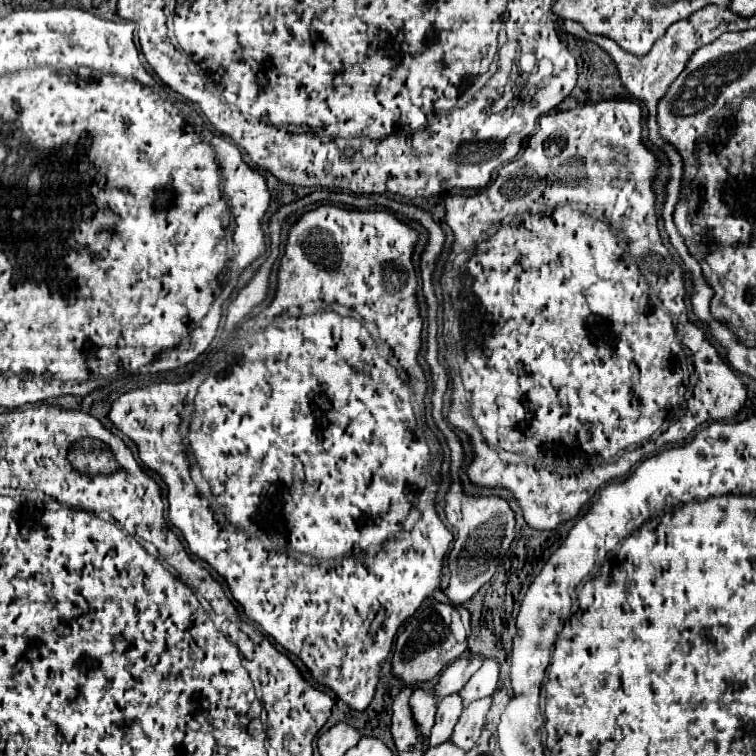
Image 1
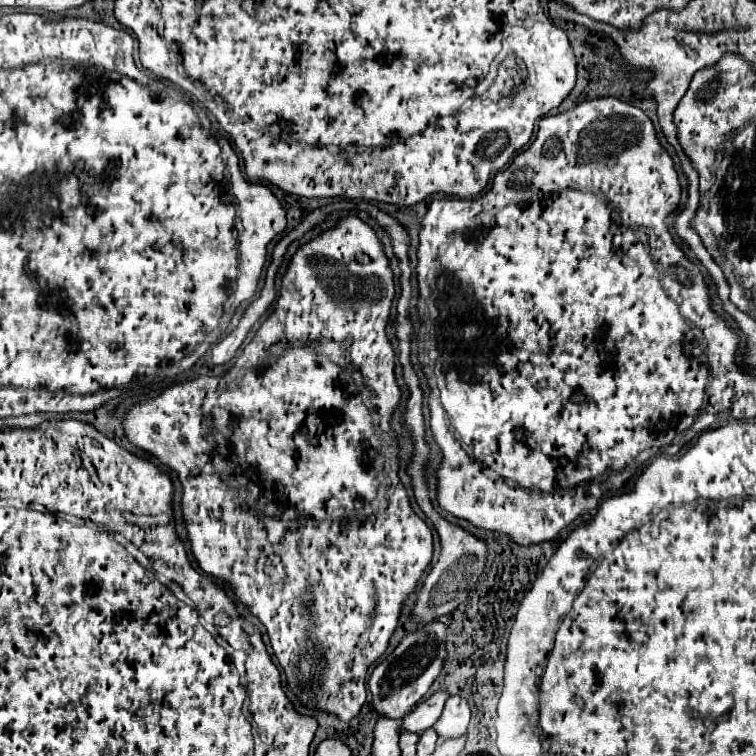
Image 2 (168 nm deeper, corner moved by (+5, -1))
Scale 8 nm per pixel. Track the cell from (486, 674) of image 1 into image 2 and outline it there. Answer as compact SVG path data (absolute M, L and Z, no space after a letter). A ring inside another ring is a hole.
M453 696L445 702L441 718L433 724L433 730L439 736L439 742L459 738L467 732L467 724L471 718L471 710L461 696Z

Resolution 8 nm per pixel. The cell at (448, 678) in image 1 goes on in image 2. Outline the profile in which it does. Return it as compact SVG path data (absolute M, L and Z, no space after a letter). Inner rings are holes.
M439 690L435 692L431 698L427 698L425 702L421 702L417 708L413 708L409 712L409 716L403 718L401 726L399 726L399 732L413 732L413 734L421 734L425 732L427 728L431 728L437 718L441 716L443 712L443 704L447 700L447 692Z

